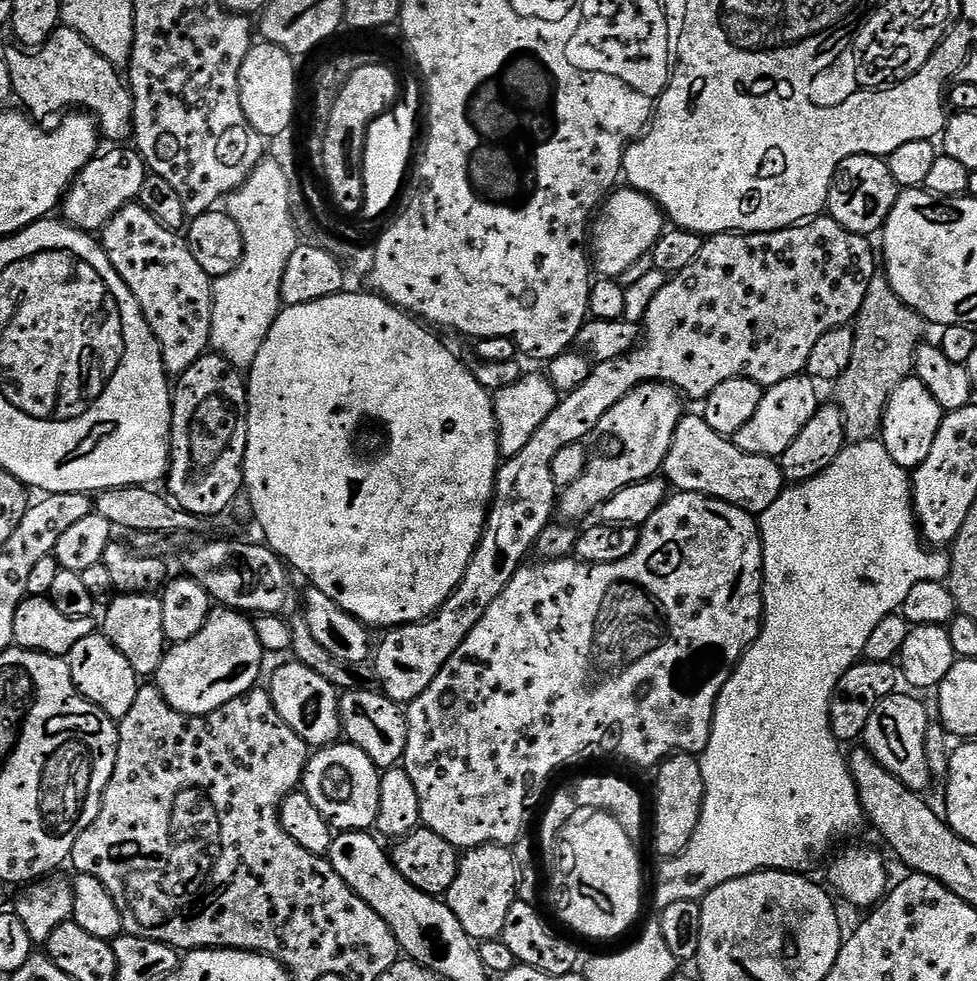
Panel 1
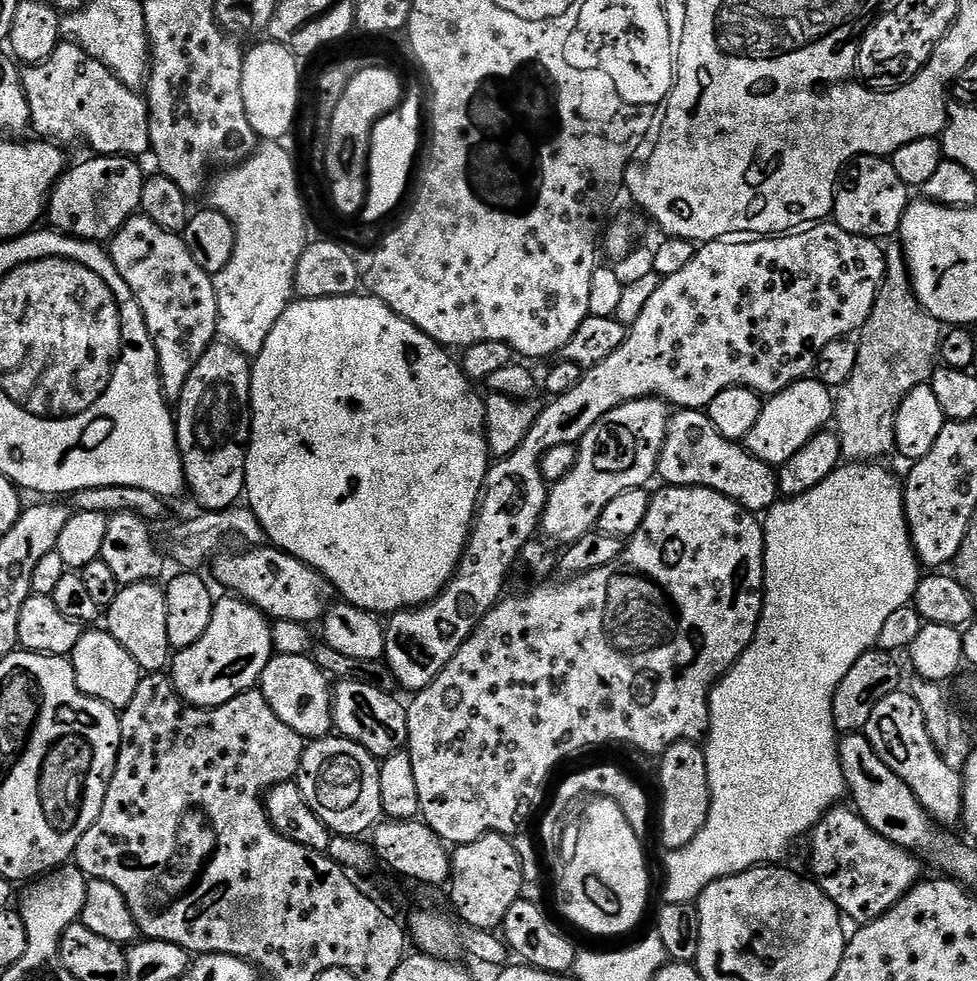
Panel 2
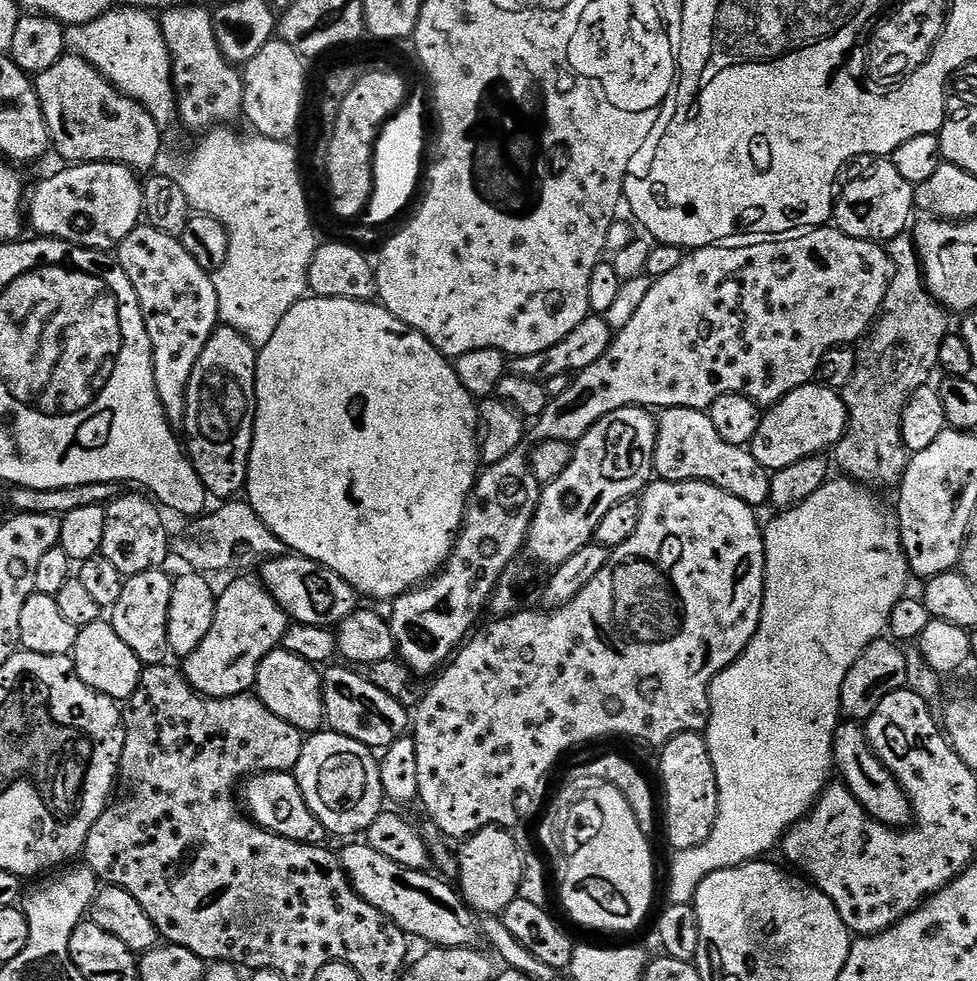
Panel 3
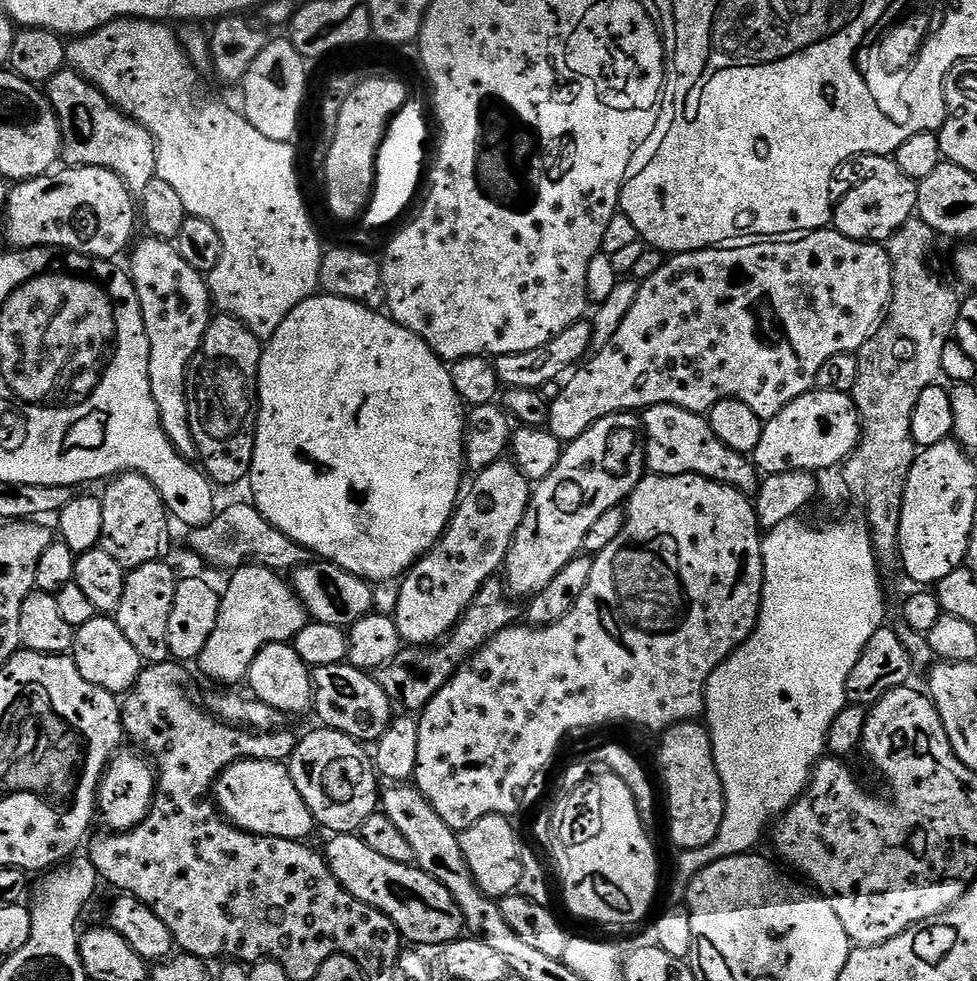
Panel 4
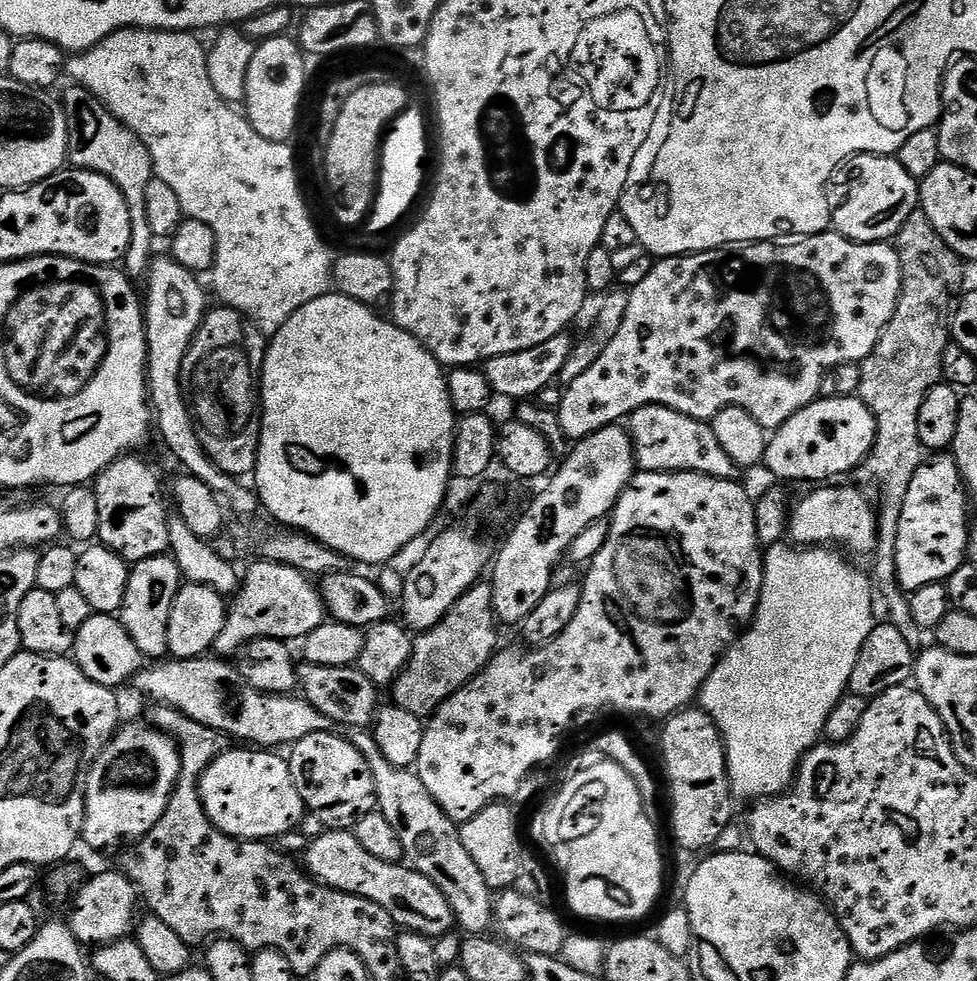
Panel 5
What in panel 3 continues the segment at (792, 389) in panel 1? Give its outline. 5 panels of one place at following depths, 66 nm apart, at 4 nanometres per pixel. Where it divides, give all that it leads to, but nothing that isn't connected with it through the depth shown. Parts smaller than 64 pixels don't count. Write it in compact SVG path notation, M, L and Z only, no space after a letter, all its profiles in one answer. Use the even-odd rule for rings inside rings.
M819 382L803 384L798 390L790 390L786 398L771 405L761 415L758 434L754 434L750 450L754 458L773 473L794 466L794 462L827 453L827 448L828 451L835 449L847 429L848 411L843 395Z

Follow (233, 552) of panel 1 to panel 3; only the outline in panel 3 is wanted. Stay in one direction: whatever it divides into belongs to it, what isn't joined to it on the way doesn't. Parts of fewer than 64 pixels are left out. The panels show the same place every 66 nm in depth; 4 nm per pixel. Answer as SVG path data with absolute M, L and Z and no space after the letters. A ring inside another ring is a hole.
M285 554L267 560L259 565L258 579L284 607L284 613L287 614L289 621L298 624L335 629L343 620L350 618L350 614L358 610L358 594L354 586L350 586L346 578L334 574L334 570L305 556Z

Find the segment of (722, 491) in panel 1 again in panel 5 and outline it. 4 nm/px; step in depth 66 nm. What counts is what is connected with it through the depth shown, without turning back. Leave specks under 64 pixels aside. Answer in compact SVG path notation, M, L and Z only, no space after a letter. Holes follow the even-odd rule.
M647 404L645 408L640 408L632 413L630 417L630 435L632 437L632 447L636 449L637 465L643 471L697 472L703 476L713 476L719 480L736 480L741 475L741 468L730 458L730 454L726 454L726 450L722 450L722 445L718 443L718 438L714 434L711 423L695 420L661 404Z

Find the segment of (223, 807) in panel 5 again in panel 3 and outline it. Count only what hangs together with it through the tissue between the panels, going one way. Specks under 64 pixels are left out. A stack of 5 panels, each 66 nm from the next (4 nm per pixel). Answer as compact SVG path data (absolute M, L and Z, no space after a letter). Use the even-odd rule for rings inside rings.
M262 772L247 777L242 784L242 804L247 815L258 827L274 833L275 836L290 838L299 844L325 843L324 827L310 810L292 772Z

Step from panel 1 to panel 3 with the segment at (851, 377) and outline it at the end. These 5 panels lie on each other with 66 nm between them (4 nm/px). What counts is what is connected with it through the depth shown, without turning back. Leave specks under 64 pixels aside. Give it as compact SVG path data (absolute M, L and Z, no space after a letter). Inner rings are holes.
M907 231L899 232L893 240L887 241L886 251L890 265L886 298L884 305L880 307L876 323L855 345L854 378L850 378L850 382L846 382L842 389L844 405L848 411L848 429L834 449L836 464L844 471L841 473L873 490L896 490L900 487L900 479L904 477L910 459L902 434L906 402L910 402L914 390L925 387L931 381L928 379L931 378L932 371L935 373L938 368L938 346L942 346L942 338L950 335L949 313L928 293L928 287L924 285L924 269L920 266L920 253L916 250L915 239Z

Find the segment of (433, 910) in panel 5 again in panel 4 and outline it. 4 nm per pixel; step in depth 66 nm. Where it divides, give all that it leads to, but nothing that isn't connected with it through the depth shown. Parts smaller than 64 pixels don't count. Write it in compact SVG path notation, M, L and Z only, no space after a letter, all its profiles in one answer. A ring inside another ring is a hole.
M336 834L331 839L326 847L326 859L334 878L338 878L345 890L358 898L358 902L366 902L366 906L382 910L409 945L443 946L465 935L463 912L454 894L446 890L438 878L430 878L430 874L412 864L390 862L390 858L370 850L359 834Z

